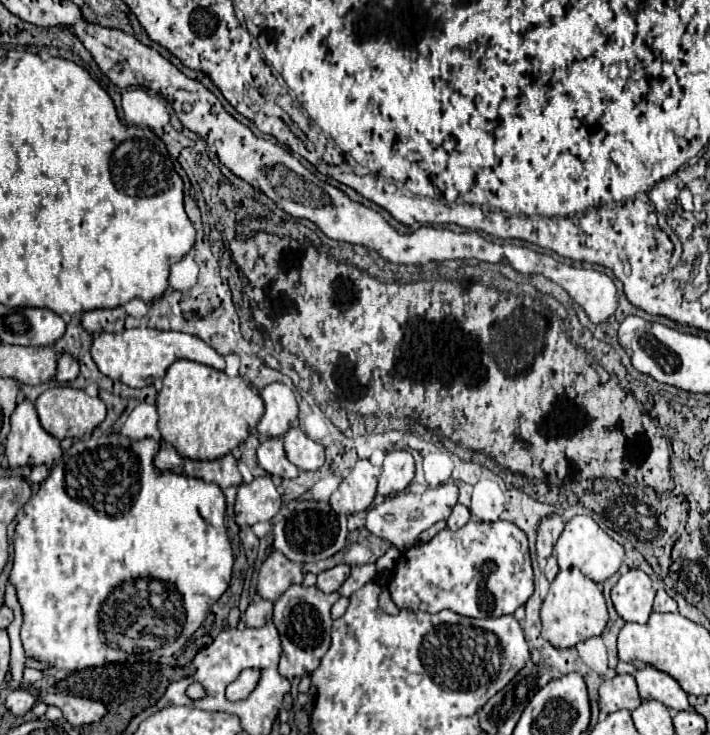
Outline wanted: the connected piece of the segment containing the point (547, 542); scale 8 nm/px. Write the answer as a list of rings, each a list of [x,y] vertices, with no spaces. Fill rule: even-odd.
[[[551,514],[547,518],[541,520],[539,524],[539,536],[537,536],[537,556],[539,560],[547,560],[553,552],[553,546],[559,538],[559,534],[563,532],[563,520],[559,514]]]

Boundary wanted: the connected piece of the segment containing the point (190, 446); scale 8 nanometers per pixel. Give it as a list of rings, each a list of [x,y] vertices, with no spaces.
[[[177,360],[163,378],[163,388],[157,396],[157,412],[161,438],[183,458],[217,460],[245,444],[265,410],[257,390],[241,376],[231,378],[211,366],[193,360]]]

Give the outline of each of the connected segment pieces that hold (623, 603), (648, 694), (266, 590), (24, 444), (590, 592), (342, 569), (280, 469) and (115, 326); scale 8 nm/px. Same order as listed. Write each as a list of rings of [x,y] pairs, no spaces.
[[[631,568],[627,574],[623,574],[611,590],[615,610],[625,622],[645,624],[653,614],[653,598],[653,580],[637,568]]]
[[[643,668],[635,672],[639,694],[643,700],[659,700],[667,708],[679,712],[689,710],[689,696],[683,692],[679,682],[657,668]]]
[[[273,552],[259,570],[257,592],[261,598],[275,602],[289,586],[303,582],[303,568],[301,564],[289,562],[281,552]]]
[[[23,400],[11,416],[11,432],[5,442],[5,456],[11,468],[17,466],[51,466],[61,458],[61,446],[55,436],[39,424],[31,400]]]
[[[577,568],[557,574],[541,606],[541,626],[543,626],[541,634],[551,646],[573,648],[577,642],[583,642],[593,636],[601,636],[607,626],[607,620],[609,614],[605,606],[602,583],[589,580]]]
[[[337,564],[329,570],[323,570],[317,574],[317,588],[323,592],[335,592],[339,590],[339,586],[345,582],[345,578],[349,576],[349,566],[347,564]]]
[[[263,440],[257,448],[257,464],[267,470],[271,476],[279,478],[295,478],[299,476],[299,468],[291,464],[283,450],[283,440]]]
[[[109,308],[109,310],[91,310],[81,314],[81,326],[89,334],[101,334],[101,332],[121,332],[125,324],[127,312],[125,308]]]

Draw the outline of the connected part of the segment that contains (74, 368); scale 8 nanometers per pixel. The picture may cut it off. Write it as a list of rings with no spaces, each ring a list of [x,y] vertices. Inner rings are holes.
[[[61,354],[57,358],[57,374],[55,374],[57,382],[71,382],[71,380],[75,380],[77,372],[79,372],[79,364],[77,364],[77,360],[71,354]]]

